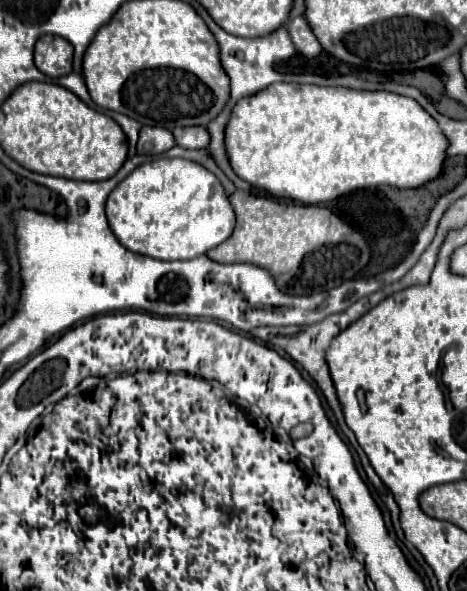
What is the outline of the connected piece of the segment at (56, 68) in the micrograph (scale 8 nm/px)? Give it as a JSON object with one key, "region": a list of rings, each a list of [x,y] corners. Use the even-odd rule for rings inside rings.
{"region":[[[44,35],[36,43],[34,61],[44,75],[60,77],[72,71],[72,55],[74,55],[74,49],[66,39],[56,35],[54,37]]]}

